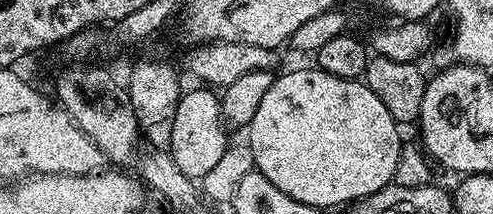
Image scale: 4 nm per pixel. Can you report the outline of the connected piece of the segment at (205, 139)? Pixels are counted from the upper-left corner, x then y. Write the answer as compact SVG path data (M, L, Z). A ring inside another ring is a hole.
M196 86L193 92L185 91L176 102L176 113L172 115L168 132L168 144L172 160L182 174L200 182L218 162L222 162L225 152L230 147L228 136L224 133L225 121L222 119L220 96L211 87ZM221 120L221 121L220 121ZM172 147L172 148L171 148Z

